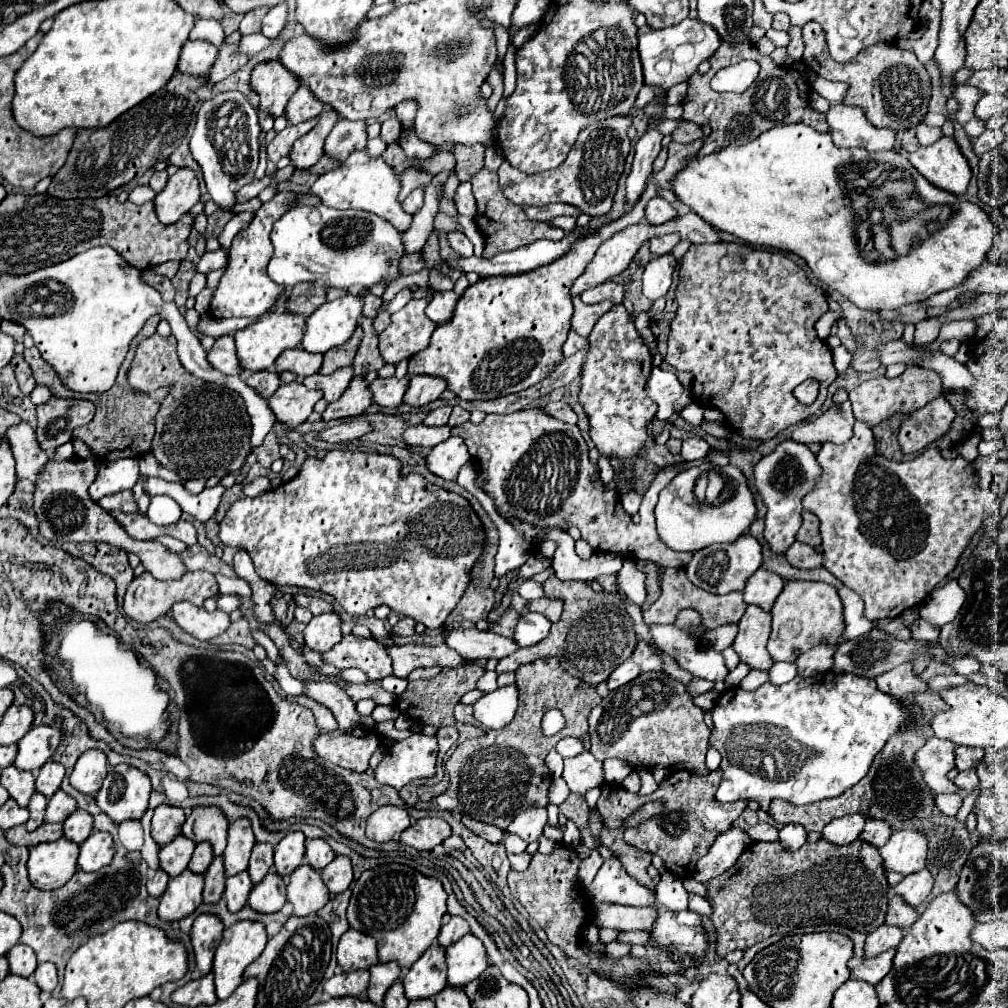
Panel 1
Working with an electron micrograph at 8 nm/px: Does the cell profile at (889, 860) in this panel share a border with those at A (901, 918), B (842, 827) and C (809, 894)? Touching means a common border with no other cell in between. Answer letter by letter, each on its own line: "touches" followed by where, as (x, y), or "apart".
A: apart
B: apart
C: touches (882, 859)

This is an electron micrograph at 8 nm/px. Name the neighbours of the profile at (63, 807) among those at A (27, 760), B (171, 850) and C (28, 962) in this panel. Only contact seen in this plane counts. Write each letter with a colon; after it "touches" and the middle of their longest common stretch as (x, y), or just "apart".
A: apart
B: apart
C: apart

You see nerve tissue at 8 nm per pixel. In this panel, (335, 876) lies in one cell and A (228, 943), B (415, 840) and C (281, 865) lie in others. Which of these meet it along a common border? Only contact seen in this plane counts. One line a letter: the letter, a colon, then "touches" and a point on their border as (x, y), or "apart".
A: apart
B: apart
C: apart

